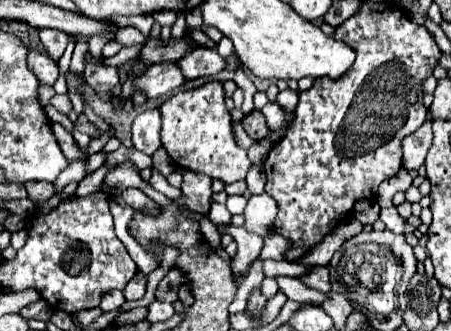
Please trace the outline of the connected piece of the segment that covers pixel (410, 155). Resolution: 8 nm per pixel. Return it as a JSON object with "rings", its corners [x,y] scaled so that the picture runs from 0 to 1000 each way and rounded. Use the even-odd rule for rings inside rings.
{"rings":[[[940,366],[940,378],[927,396],[891,420],[896,511],[927,511],[940,492],[953,438],[958,438],[958,372]]]}

